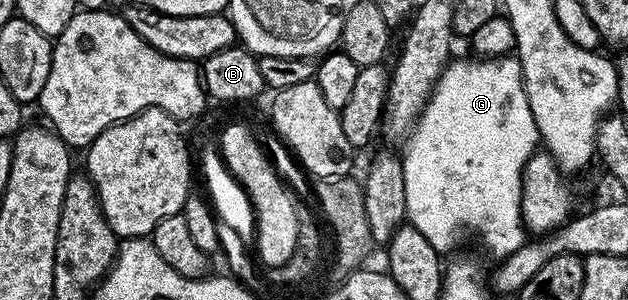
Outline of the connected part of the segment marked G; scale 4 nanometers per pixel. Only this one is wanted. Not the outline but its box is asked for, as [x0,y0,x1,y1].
[401,54,540,258]

